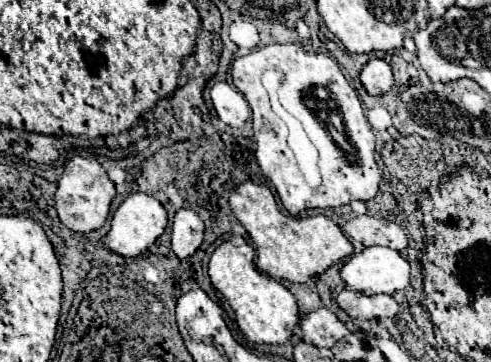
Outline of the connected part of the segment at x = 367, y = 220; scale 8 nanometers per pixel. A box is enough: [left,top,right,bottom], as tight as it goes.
[343,214,407,252]

